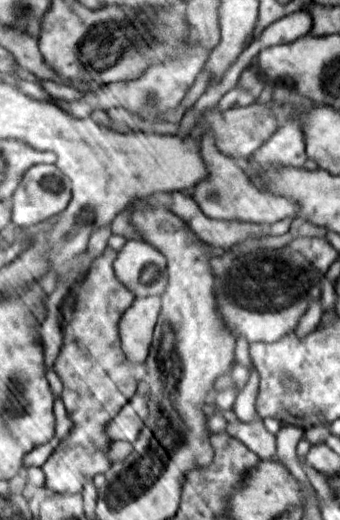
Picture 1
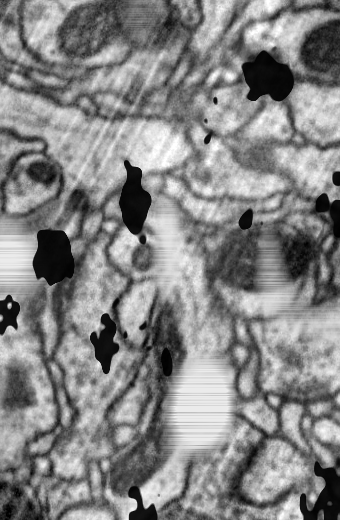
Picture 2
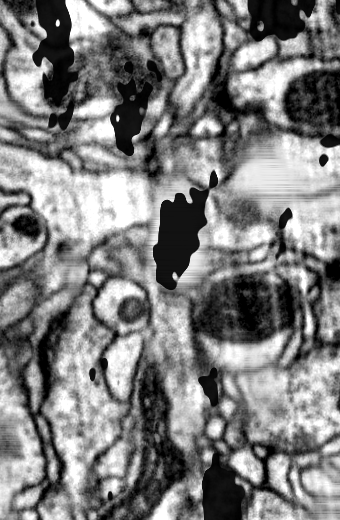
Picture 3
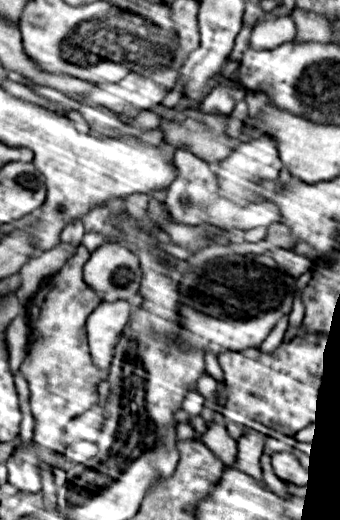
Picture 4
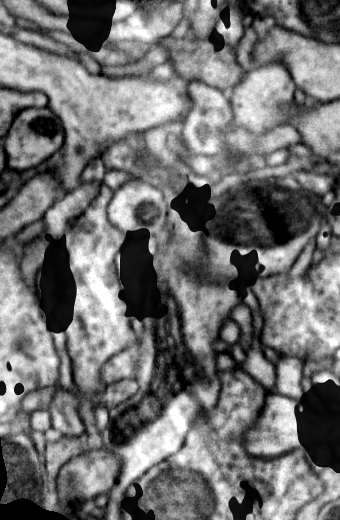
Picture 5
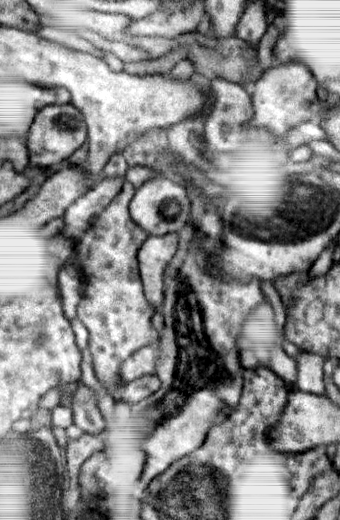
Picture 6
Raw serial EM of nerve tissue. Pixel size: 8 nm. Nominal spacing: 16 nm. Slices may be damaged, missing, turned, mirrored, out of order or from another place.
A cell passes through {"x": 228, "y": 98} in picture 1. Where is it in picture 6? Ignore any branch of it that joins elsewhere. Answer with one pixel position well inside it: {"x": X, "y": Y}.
{"x": 254, "y": 26}

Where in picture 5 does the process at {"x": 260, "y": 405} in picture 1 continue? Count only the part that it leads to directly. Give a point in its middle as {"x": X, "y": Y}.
{"x": 308, "y": 318}

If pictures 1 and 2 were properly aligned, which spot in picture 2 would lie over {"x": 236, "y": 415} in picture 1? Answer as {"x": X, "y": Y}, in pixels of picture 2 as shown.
{"x": 238, "y": 393}

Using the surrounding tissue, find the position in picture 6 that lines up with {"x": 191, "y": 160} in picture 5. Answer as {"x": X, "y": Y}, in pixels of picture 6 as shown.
{"x": 213, "y": 156}

